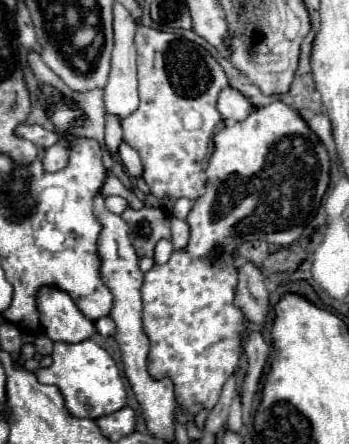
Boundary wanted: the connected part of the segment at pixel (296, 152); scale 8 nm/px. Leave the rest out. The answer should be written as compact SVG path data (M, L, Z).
M274 101L268 107L260 107L254 109L248 119L238 121L236 125L226 125L224 129L220 129L214 135L214 153L208 161L206 167L206 193L194 203L192 211L186 217L186 223L190 225L190 241L184 249L174 251L170 261L164 265L154 265L146 275L144 275L144 283L142 283L142 329L150 341L150 353L148 353L148 373L152 375L152 379L164 379L170 377L174 383L174 393L176 393L176 401L182 405L182 409L190 415L196 415L198 411L206 409L210 411L216 403L218 403L218 395L222 391L222 385L226 383L226 379L234 373L238 359L240 359L240 349L242 349L242 333L244 333L244 313L240 307L236 307L234 297L236 297L236 287L238 287L238 269L234 265L234 245L228 249L226 243L242 243L246 241L246 237L292 237L292 243L302 235L304 227L314 219L318 207L320 207L320 199L328 189L328 181L330 181L330 161L328 161L328 153L322 145L322 141L310 131L310 127L306 125L306 121L288 105L284 105L282 101Z

